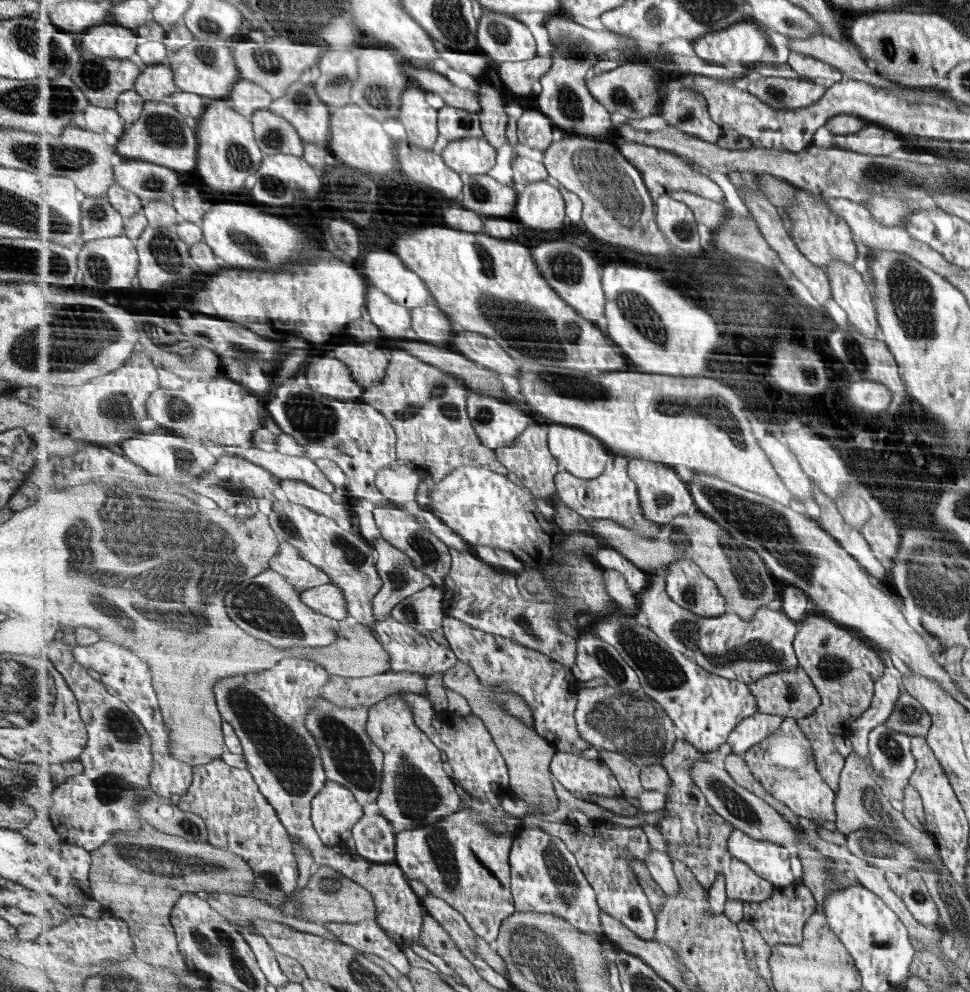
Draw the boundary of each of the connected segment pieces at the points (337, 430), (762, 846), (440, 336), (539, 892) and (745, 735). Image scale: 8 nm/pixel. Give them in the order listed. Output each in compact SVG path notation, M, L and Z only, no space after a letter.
M304 376L287 381L273 392L267 408L283 433L291 434L311 459L329 459L348 477L346 489L350 501L364 499L377 507L399 507L389 501L375 485L378 472L389 468L397 460L395 443L398 435L391 421L382 411L365 402L340 401L313 390Z
M739 828L733 830L728 844L735 858L749 864L755 874L769 880L776 888L795 883L795 874L791 870L791 858L786 846L753 838Z
M435 303L411 309L413 330L417 340L432 345L440 345L449 350L453 349L455 331L451 327L450 316Z
M523 823L513 842L510 865L516 910L557 915L585 934L600 935L603 922L597 894L567 843L533 823Z
M755 713L745 718L741 724L733 730L728 740L732 753L744 755L753 746L763 743L765 738L781 730L785 717L775 714Z

